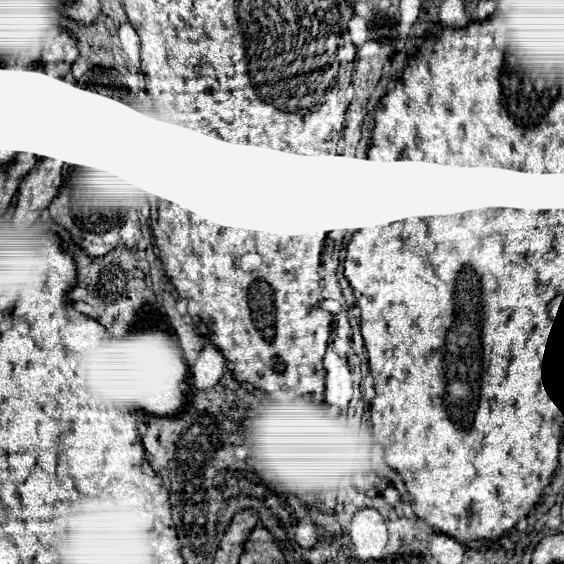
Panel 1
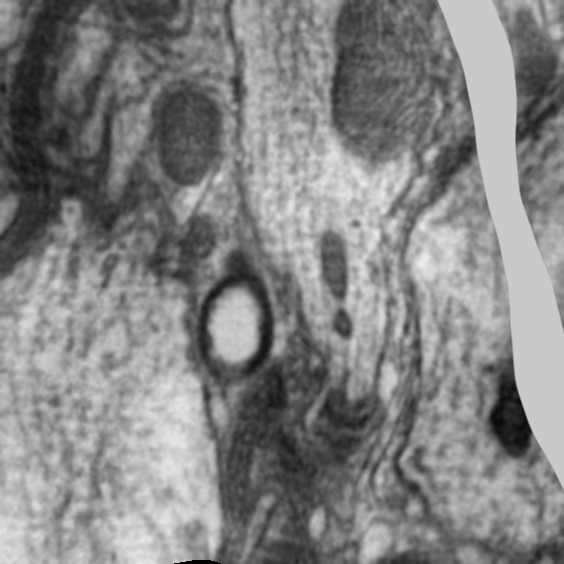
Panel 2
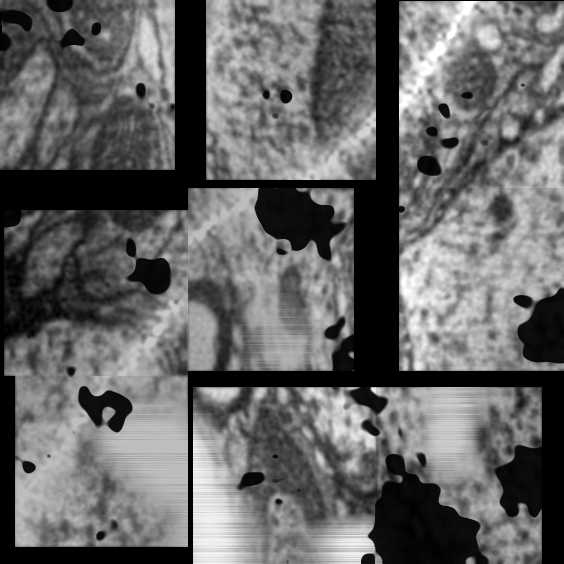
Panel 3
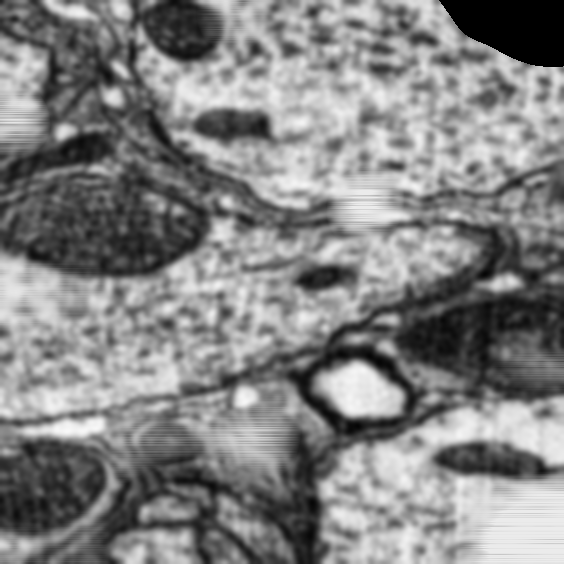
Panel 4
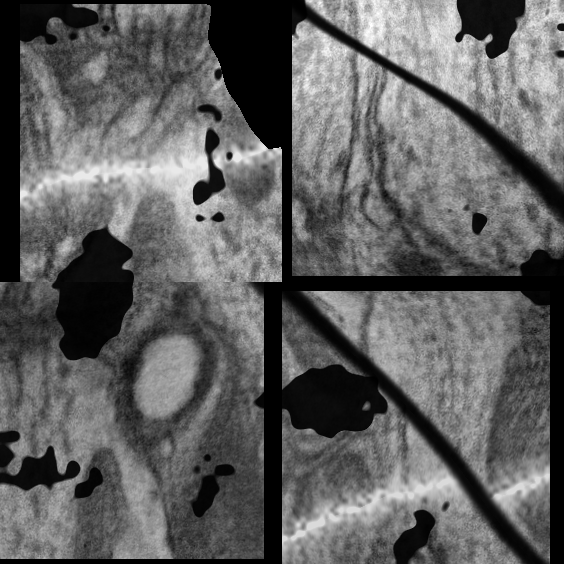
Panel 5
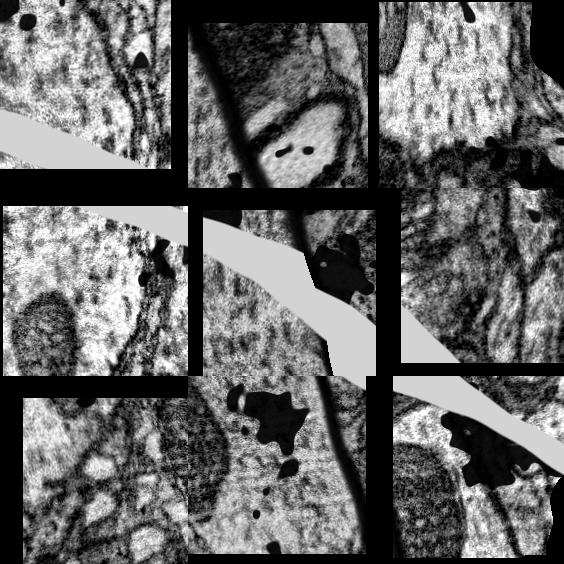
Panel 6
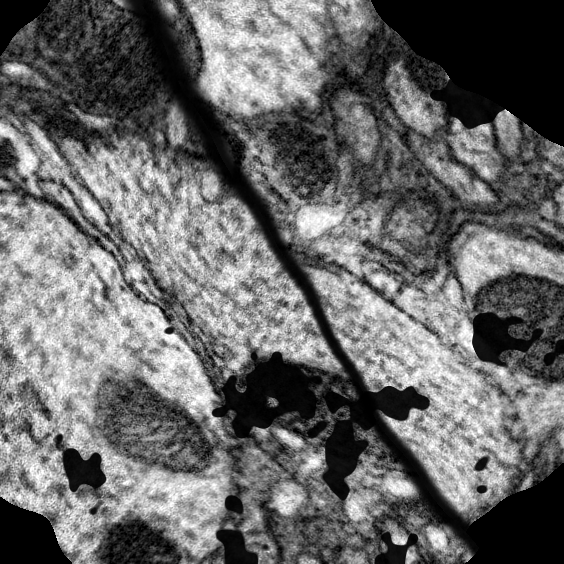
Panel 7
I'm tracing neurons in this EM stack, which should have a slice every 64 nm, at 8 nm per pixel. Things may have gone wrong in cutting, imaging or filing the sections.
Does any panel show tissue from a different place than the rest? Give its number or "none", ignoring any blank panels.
none

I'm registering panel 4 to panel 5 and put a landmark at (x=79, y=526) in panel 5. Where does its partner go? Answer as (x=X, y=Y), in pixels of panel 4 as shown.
(x=487, y=480)

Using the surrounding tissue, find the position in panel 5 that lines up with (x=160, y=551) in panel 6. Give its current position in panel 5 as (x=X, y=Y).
(x=73, y=68)

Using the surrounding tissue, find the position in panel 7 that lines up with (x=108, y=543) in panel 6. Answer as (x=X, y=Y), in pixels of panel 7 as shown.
(x=329, y=531)

